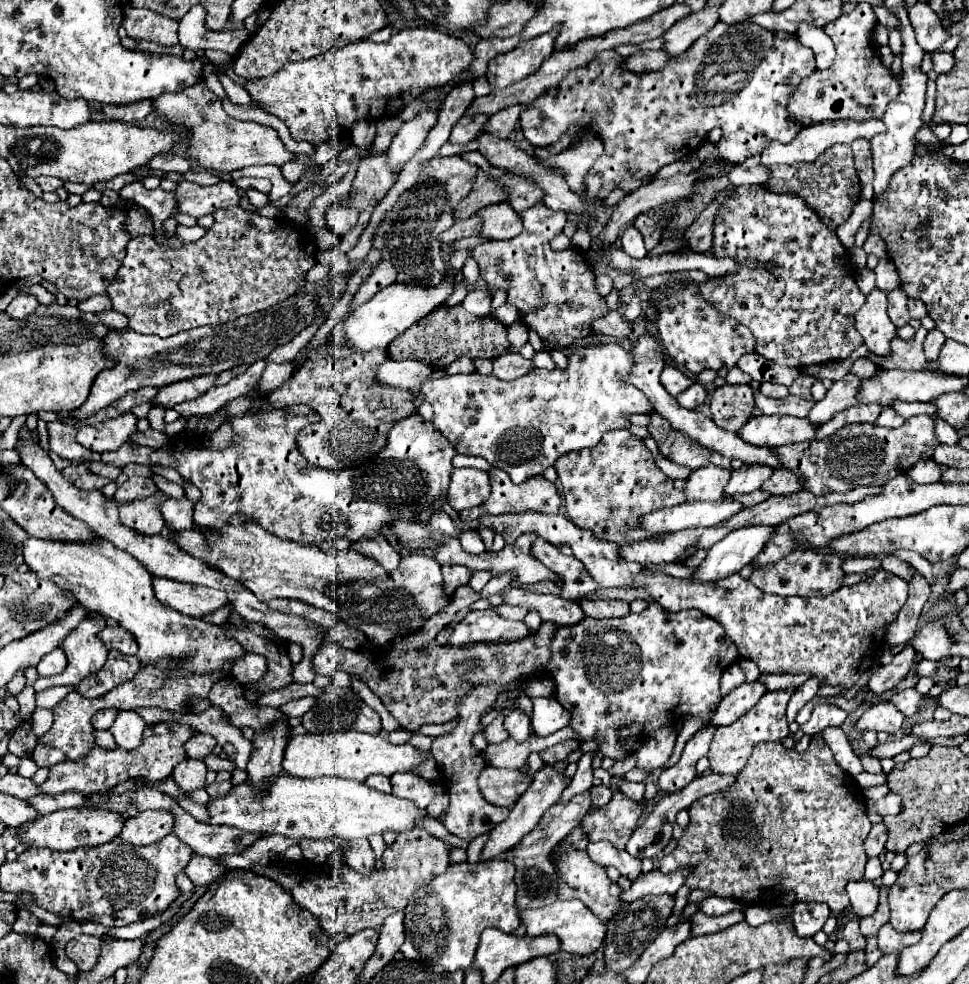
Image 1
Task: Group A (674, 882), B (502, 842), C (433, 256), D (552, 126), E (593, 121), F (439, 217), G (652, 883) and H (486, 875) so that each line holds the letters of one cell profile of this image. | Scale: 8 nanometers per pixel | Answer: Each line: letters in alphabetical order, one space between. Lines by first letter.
A G
B
C F
D E
H

